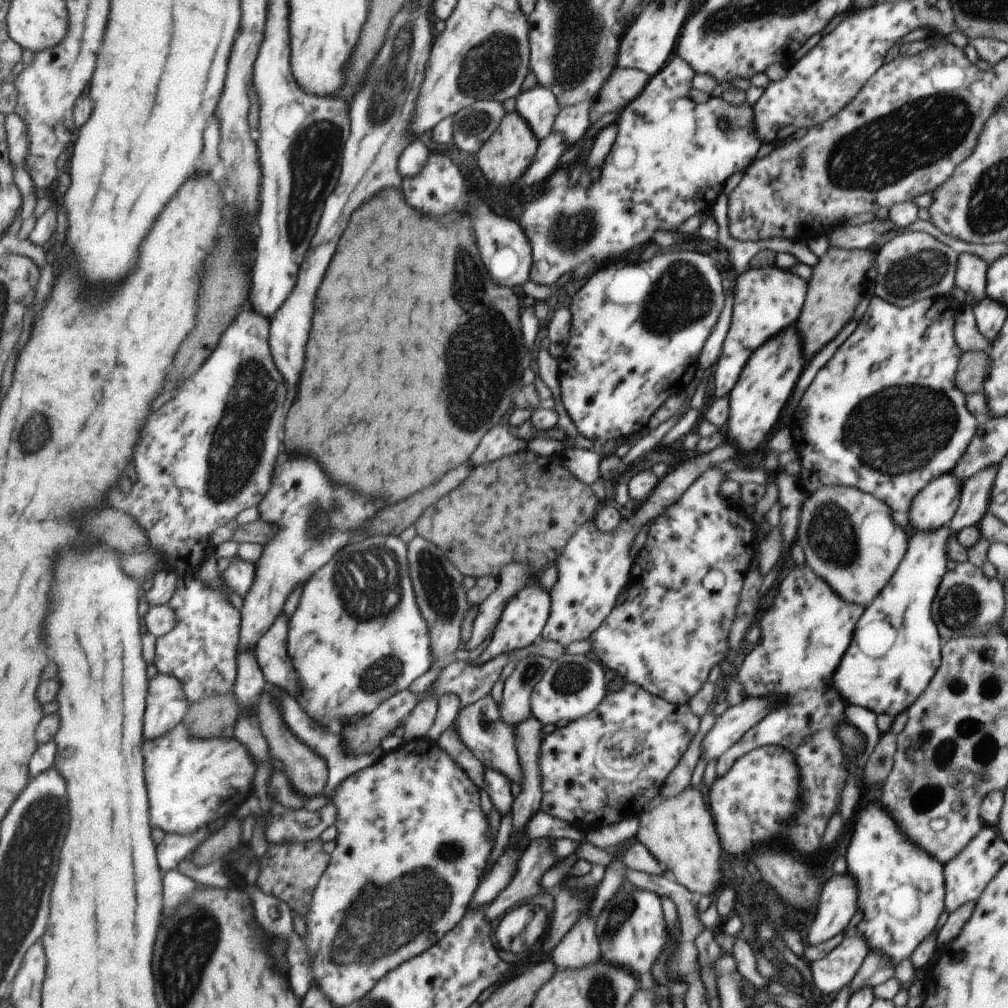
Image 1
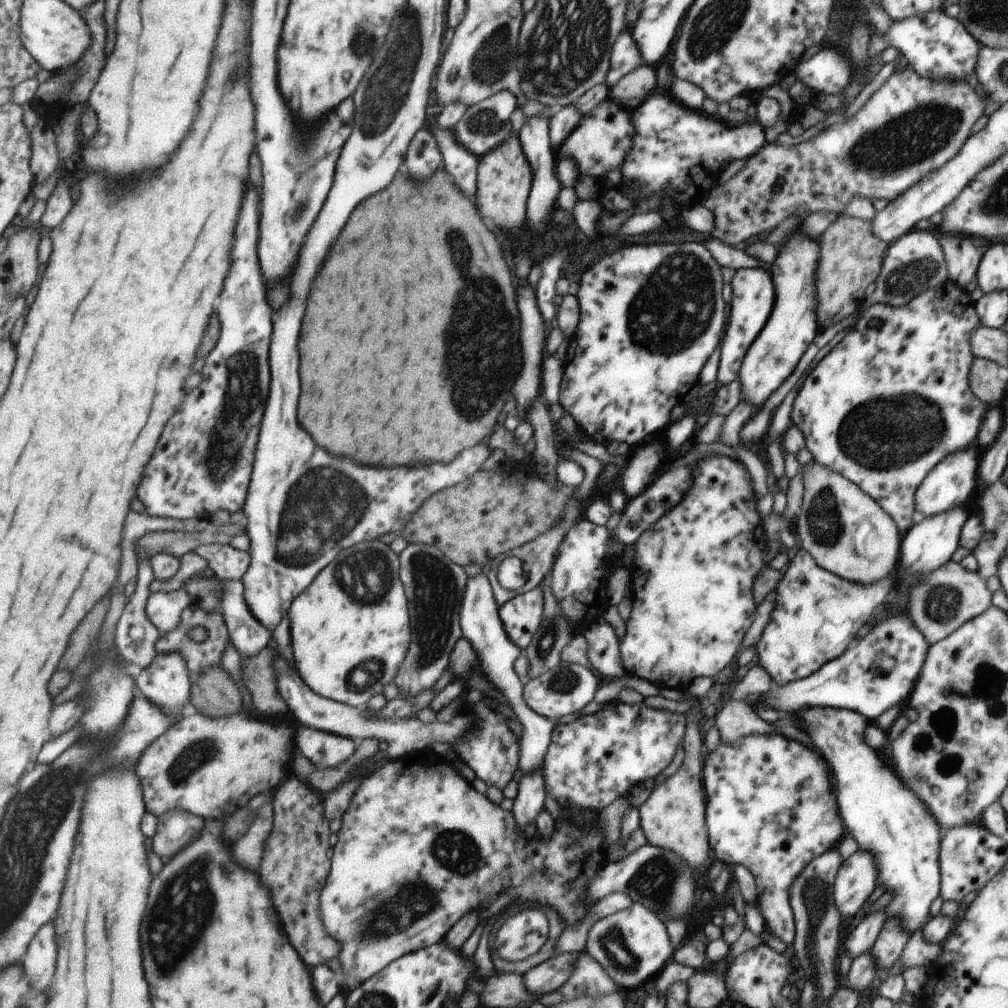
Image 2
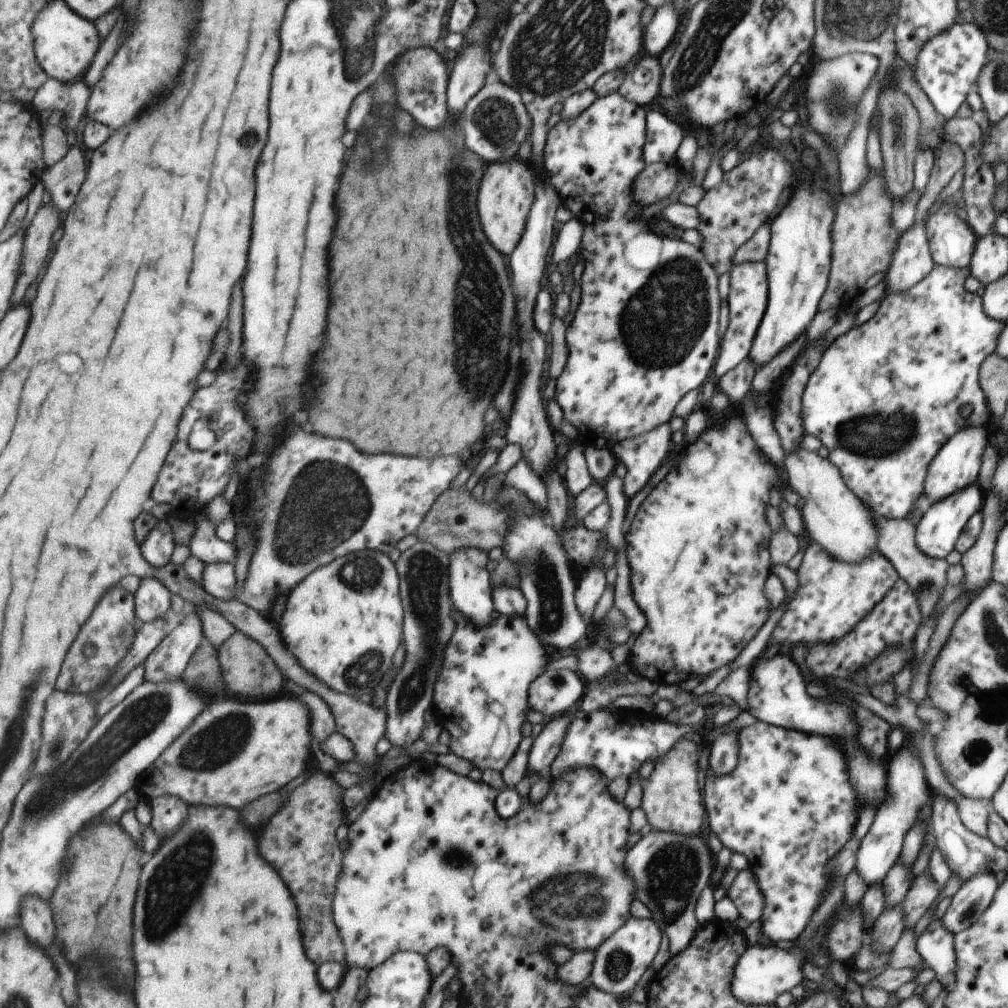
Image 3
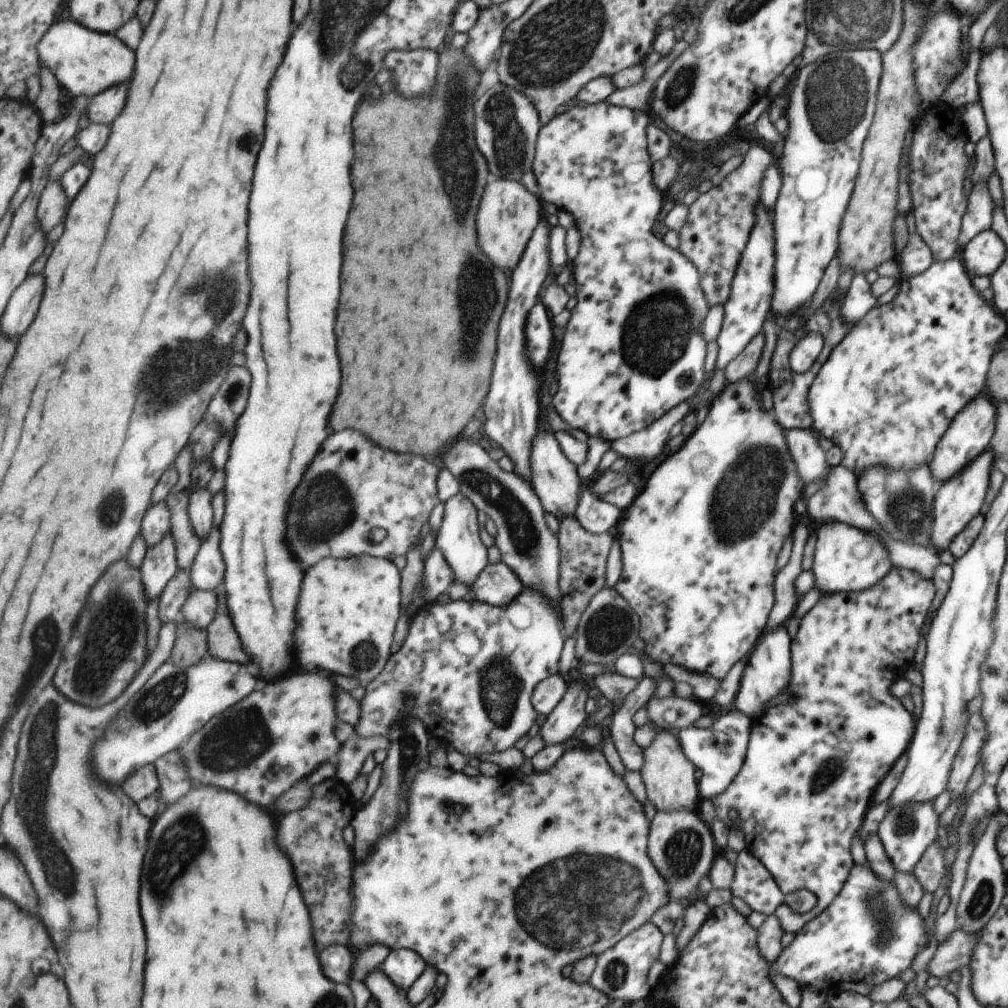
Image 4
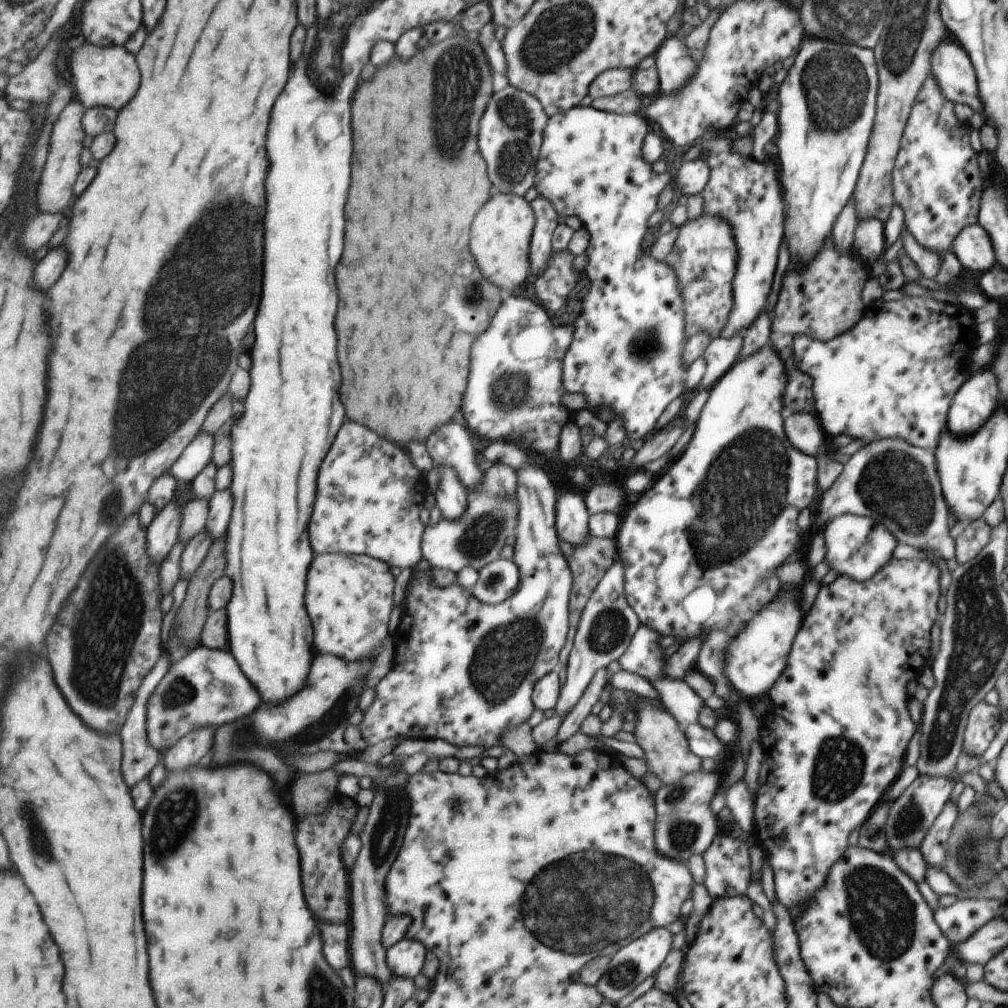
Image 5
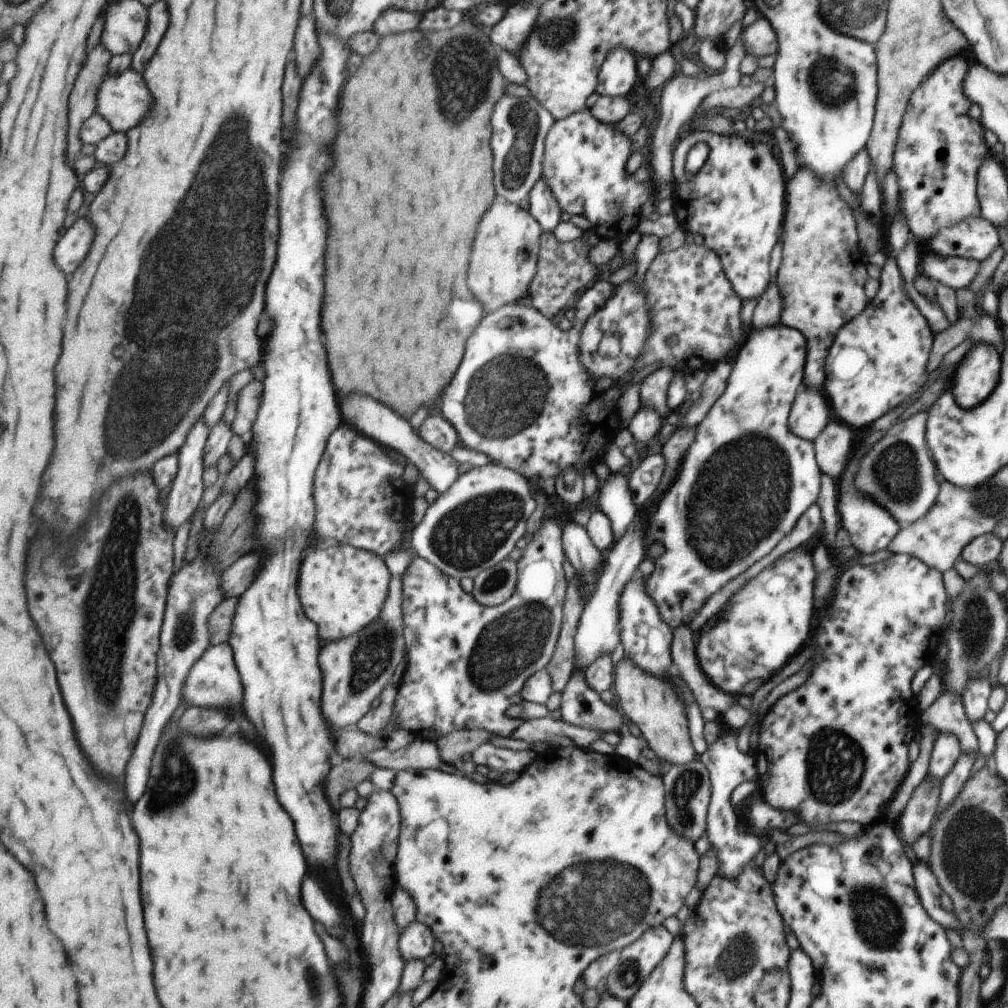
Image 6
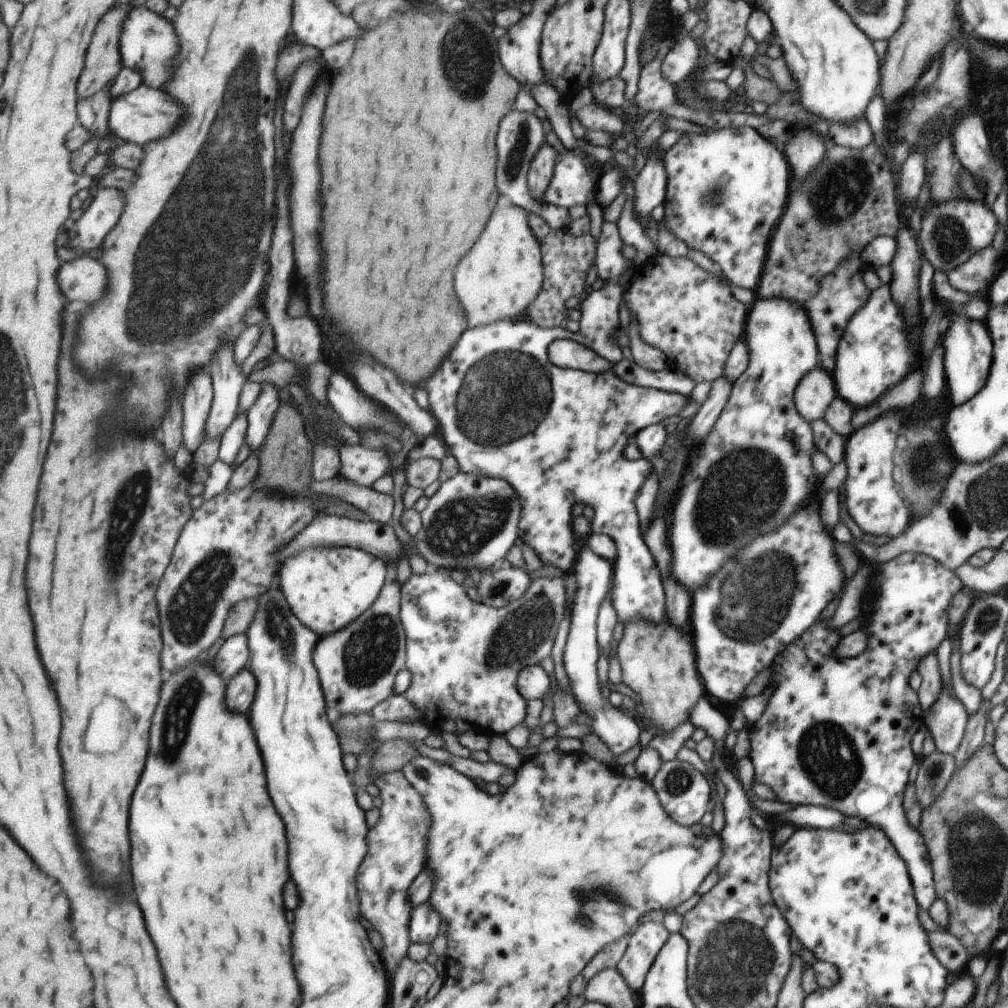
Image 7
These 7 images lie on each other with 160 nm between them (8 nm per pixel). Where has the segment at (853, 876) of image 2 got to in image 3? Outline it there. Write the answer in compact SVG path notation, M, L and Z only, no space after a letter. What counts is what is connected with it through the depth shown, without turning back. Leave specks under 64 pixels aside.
M907 742L891 758L891 800L887 800L887 804L883 804L883 808L877 808L873 824L860 840L860 847L856 854L854 869L863 877L867 887L877 880L881 882L891 866L898 860L905 833L914 824L920 809L930 802L929 789L931 787L925 778L925 770L921 766L921 760L913 752L913 744Z

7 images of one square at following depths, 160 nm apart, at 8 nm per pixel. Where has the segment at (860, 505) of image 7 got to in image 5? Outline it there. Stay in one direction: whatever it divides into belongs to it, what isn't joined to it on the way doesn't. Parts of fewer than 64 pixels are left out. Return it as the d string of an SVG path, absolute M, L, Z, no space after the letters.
M853 514L833 518L833 522L825 530L825 542L827 542L827 560L833 566L833 570L851 580L869 579L881 571L892 559L892 552L896 546L895 538L883 526L877 525L867 516Z

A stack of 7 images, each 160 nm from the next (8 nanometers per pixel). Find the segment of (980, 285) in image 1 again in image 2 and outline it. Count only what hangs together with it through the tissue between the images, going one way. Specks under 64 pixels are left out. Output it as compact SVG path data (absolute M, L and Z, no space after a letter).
M939 233L939 244L943 250L948 280L964 289L976 279L981 259L981 250L965 238Z

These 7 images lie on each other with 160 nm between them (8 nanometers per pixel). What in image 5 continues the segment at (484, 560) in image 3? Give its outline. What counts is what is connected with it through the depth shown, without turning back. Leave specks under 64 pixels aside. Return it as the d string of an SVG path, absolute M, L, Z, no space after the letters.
M438 466L437 468L441 474L439 487L435 494L439 510L443 518L447 520L461 520L461 516L467 514L468 492L451 466Z

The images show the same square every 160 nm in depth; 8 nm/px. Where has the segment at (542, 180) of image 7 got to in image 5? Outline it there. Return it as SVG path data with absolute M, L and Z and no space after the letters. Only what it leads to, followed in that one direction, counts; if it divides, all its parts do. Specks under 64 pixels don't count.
M537 197L531 203L536 215L534 236L531 240L531 274L539 276L549 266L554 251L554 233L559 227L558 212L547 197Z

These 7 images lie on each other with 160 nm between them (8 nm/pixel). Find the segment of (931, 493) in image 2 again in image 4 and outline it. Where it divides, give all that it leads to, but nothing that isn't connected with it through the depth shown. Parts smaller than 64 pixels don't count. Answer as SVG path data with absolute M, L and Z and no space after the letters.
M977 396L975 404L969 402L967 406L955 416L957 420L947 430L947 436L941 436L941 440L934 448L933 457L928 462L931 474L941 483L953 478L965 468L967 463L971 463L969 460L975 460L989 446L989 438L993 434L993 416L995 416L993 404L985 396Z

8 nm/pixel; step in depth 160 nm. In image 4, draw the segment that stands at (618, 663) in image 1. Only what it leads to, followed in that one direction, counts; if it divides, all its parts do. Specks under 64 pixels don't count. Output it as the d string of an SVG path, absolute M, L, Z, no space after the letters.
M753 374L741 383L729 383L709 402L705 420L695 427L686 437L685 442L647 477L647 483L635 495L633 502L620 513L620 519L614 531L618 531L617 544L620 545L621 573L614 584L614 589L622 599L638 614L640 620L639 635L646 642L643 652L660 664L677 665L685 670L721 681L729 668L747 652L769 624L769 614L774 604L773 572L775 556L780 551L783 541L789 537L793 526L793 504L801 494L802 478L794 461L790 457L786 442L781 438L781 426L774 419L772 411L761 409L757 383Z

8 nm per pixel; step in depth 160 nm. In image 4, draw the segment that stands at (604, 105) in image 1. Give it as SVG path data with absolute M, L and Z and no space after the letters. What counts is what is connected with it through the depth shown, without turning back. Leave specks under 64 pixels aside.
M677 42L666 57L661 57L654 66L644 69L644 77L641 82L622 89L615 89L603 102L640 111L647 110L654 84L671 64L671 61L683 50L685 50L684 43Z

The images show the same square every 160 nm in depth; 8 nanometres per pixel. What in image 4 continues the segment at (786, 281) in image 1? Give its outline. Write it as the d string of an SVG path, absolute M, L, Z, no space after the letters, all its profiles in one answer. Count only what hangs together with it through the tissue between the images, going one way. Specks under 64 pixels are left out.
M755 206L755 224L746 240L745 250L741 253L736 271L730 282L728 299L723 304L722 325L716 336L717 356L715 368L723 369L730 364L749 344L755 335L759 334L763 320L769 312L771 292L774 292L773 274L773 219L771 213Z

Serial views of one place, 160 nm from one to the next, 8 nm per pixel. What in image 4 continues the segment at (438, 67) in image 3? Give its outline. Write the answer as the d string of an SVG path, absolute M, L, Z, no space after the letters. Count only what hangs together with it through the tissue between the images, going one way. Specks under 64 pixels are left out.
M415 49L394 50L387 54L385 64L395 66L395 80L405 96L421 96L433 90L439 66L438 51Z

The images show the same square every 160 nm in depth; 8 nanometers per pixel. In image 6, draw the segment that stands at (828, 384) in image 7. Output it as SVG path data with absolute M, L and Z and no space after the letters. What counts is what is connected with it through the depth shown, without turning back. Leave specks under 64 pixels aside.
M803 387L795 396L789 412L789 427L792 433L807 440L817 438L827 424L829 408L823 396L814 388Z

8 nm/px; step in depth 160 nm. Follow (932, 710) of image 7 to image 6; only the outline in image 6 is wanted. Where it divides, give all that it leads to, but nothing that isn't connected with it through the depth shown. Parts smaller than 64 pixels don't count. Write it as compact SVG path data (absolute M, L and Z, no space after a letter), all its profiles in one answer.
M939 729L932 744L927 775L931 775L941 782L945 774L951 770L960 751L957 737L949 731Z

